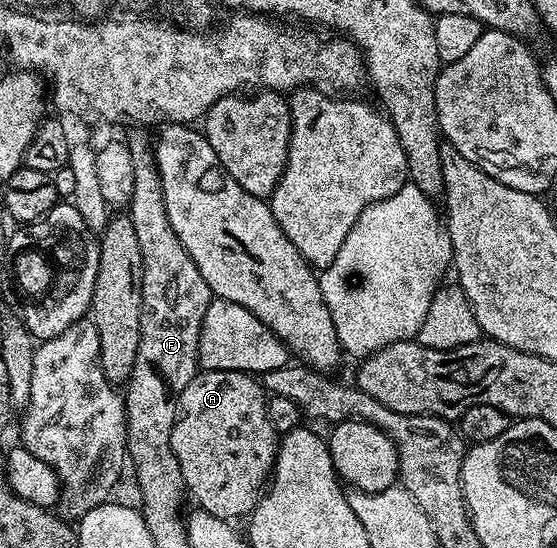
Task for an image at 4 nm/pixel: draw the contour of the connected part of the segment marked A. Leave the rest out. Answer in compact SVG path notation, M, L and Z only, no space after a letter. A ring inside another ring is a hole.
M199 370L192 381L188 381L188 389L184 389L184 393L180 393L178 398L178 412L176 413L176 421L172 425L172 453L176 453L176 461L180 461L180 473L186 482L186 490L189 498L194 498L201 510L212 513L212 517L220 517L221 519L229 519L238 521L238 518L249 516L255 505L264 494L264 488L267 486L268 480L271 478L274 470L274 458L278 456L278 445L280 436L274 430L272 421L268 419L268 409L266 401L268 395L264 390L261 382L255 376L248 375L244 371L203 371Z

